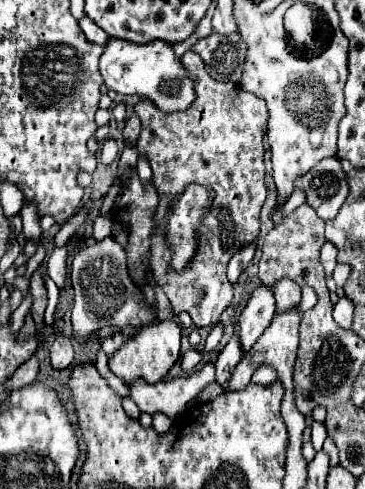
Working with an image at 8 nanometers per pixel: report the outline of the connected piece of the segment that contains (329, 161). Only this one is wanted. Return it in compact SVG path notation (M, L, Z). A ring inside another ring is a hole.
M325 158L301 178L301 188L307 194L307 204L325 222L335 220L341 204L349 194L345 172L337 158Z

